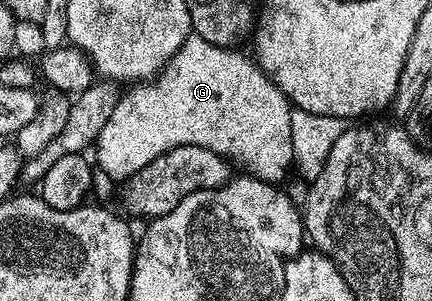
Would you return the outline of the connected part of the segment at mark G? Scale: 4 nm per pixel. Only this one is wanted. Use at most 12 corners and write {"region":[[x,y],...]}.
{"region":[[189,39],[120,96],[96,166],[197,145],[293,167],[291,104],[252,58]]}

